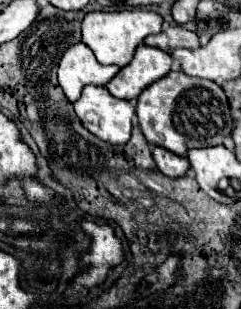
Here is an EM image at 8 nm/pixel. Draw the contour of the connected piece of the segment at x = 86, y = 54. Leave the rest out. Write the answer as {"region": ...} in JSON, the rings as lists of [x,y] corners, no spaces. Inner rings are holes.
{"region":[[[78,42],[66,50],[58,66],[58,82],[70,102],[76,102],[86,84],[106,86],[116,74],[118,66],[104,66],[94,58],[94,52]]]}

